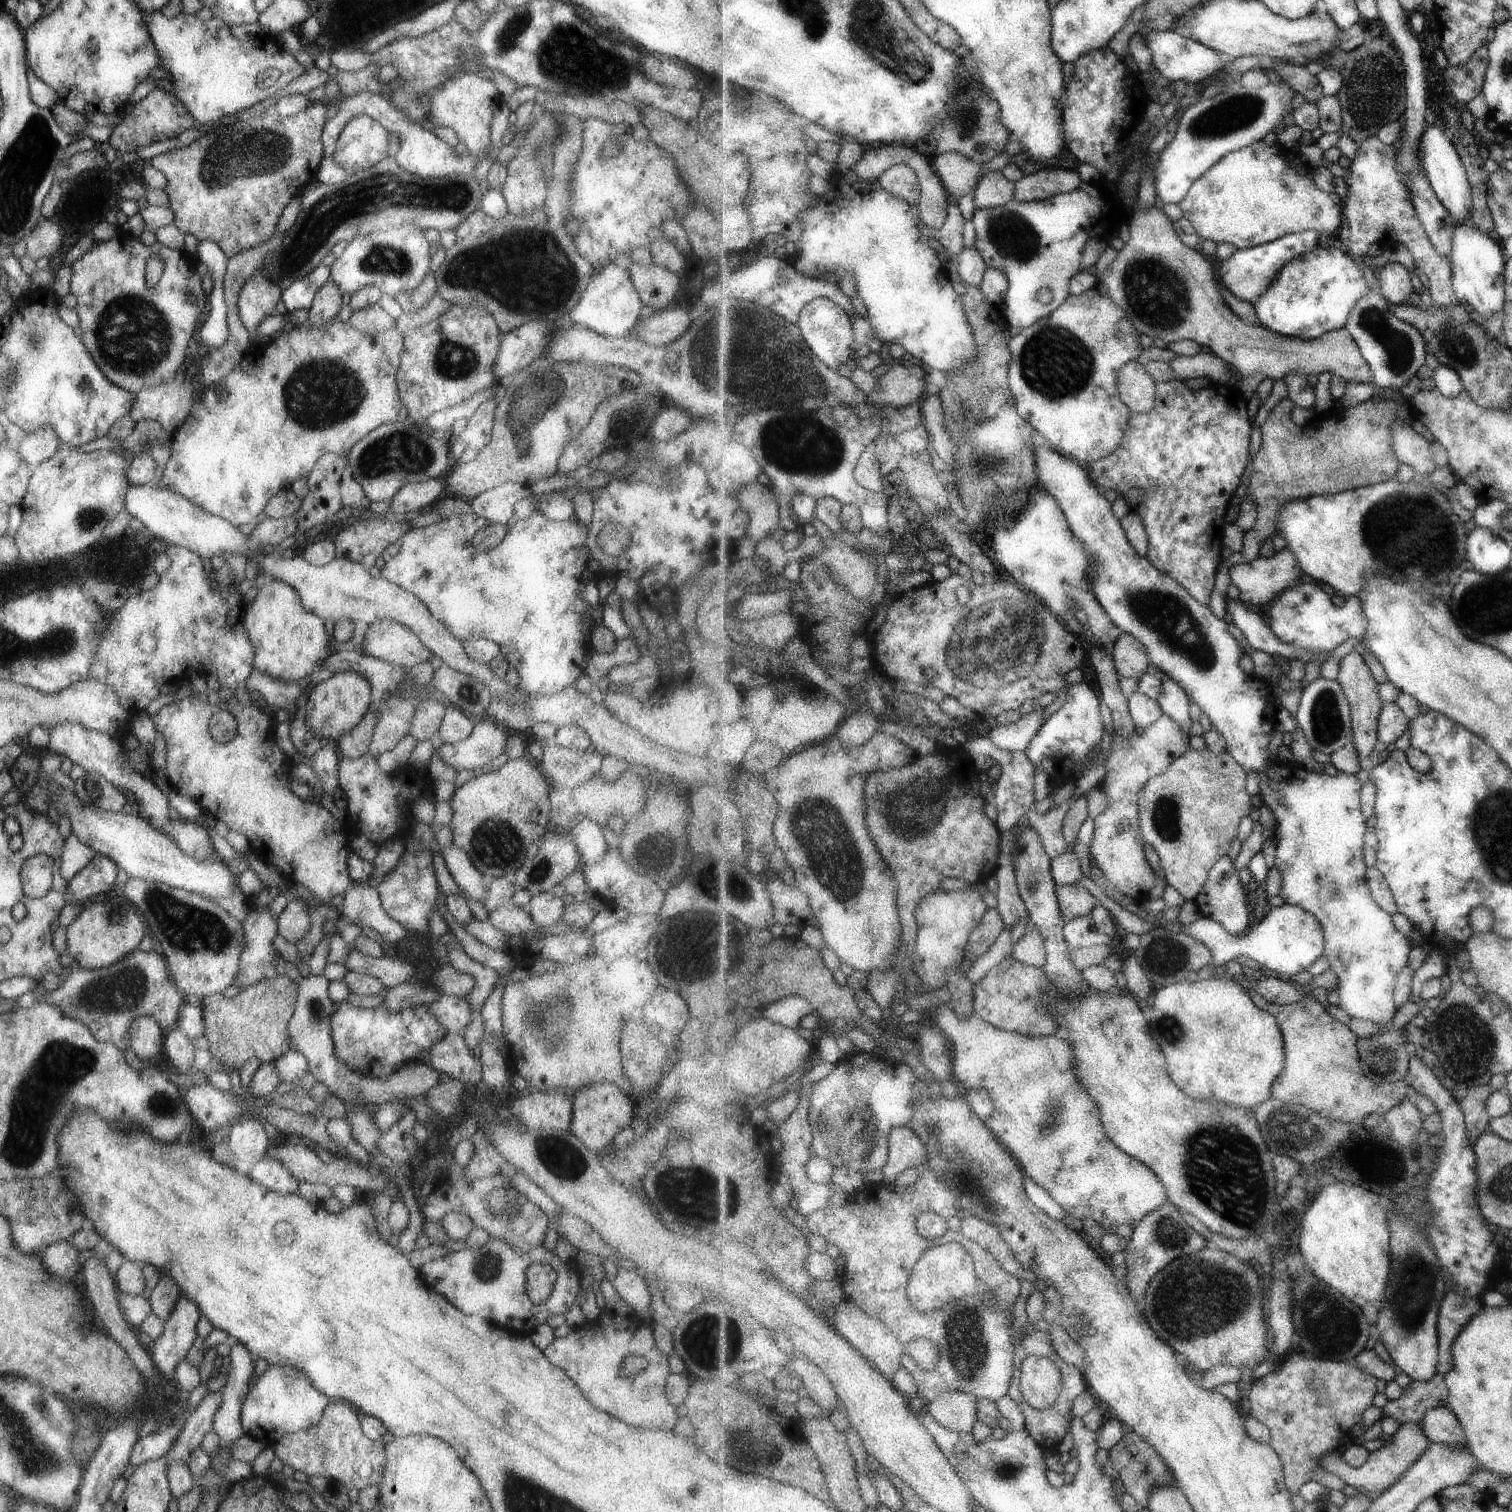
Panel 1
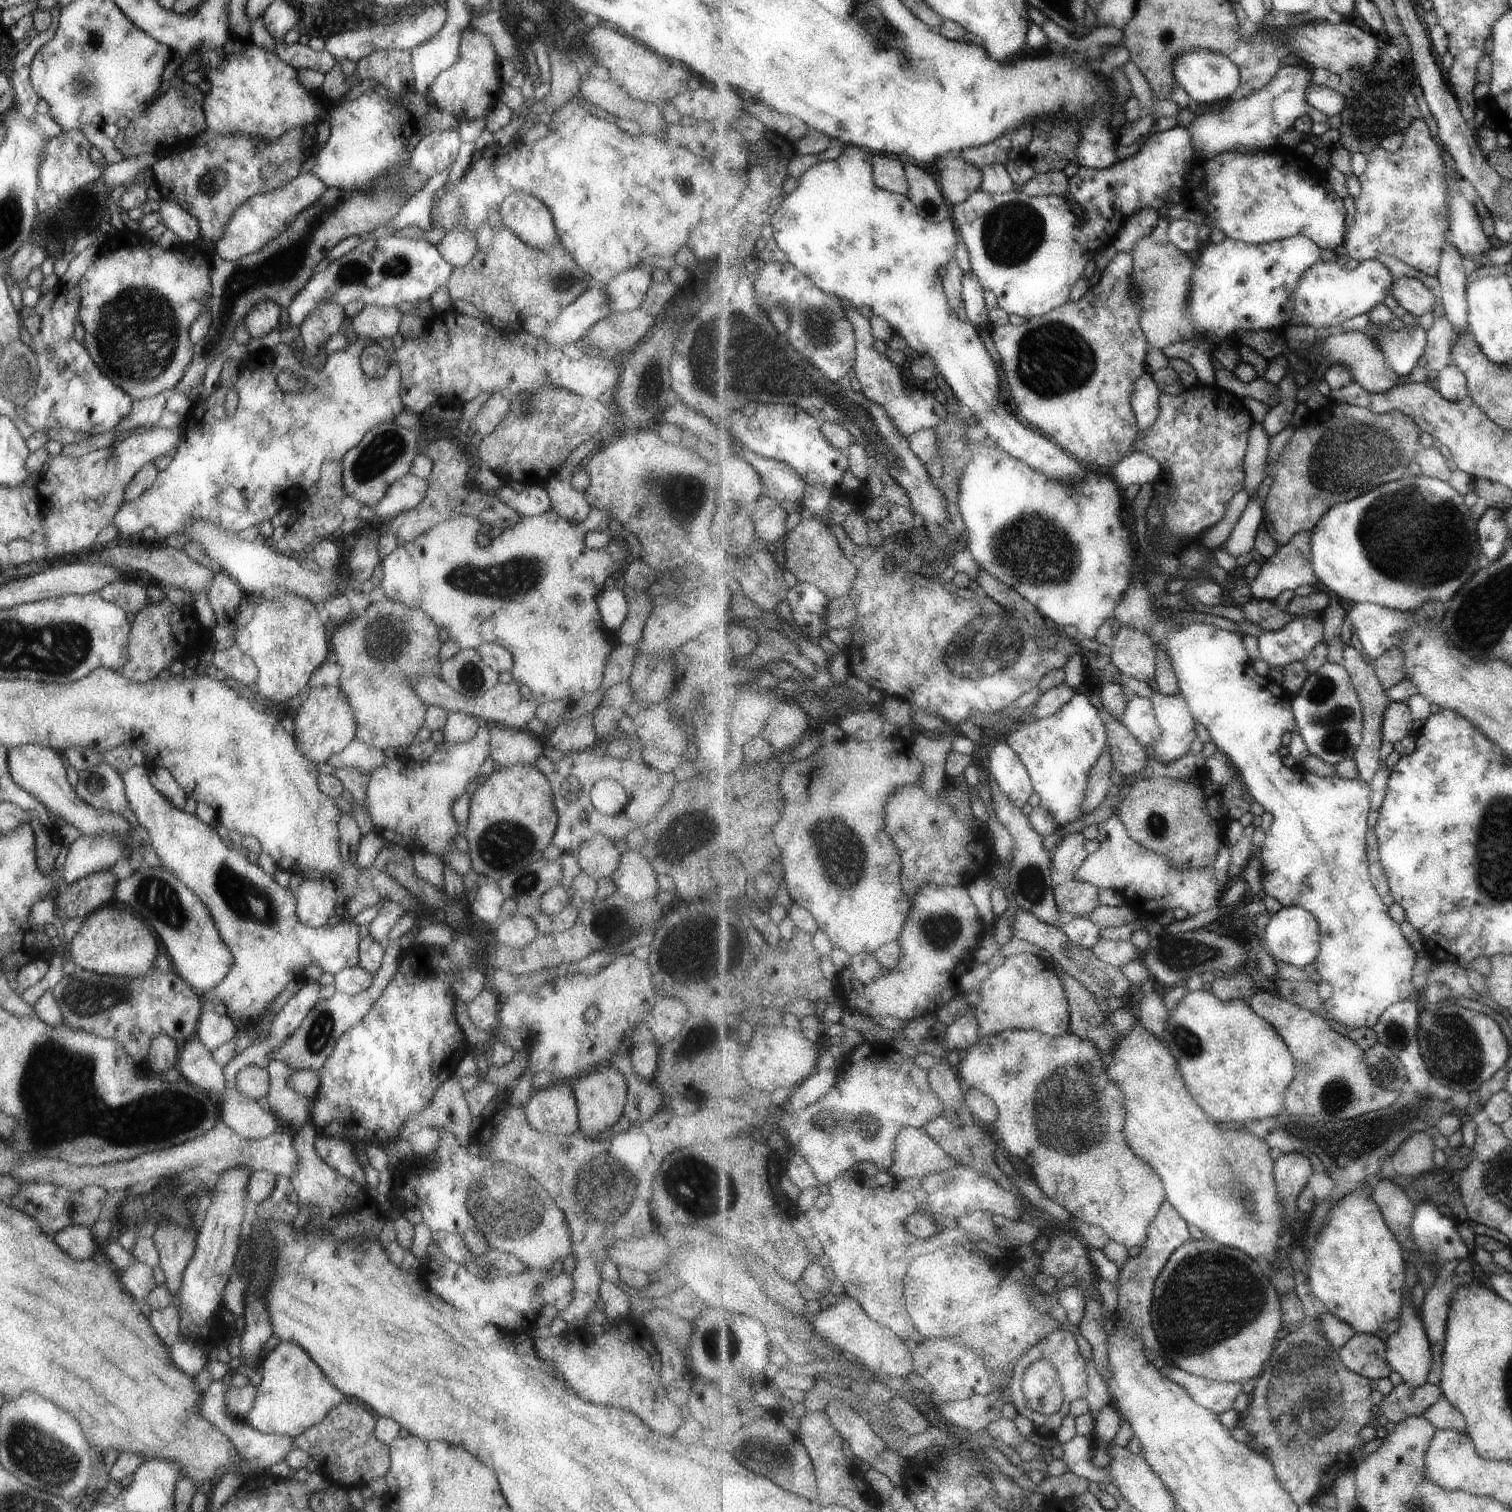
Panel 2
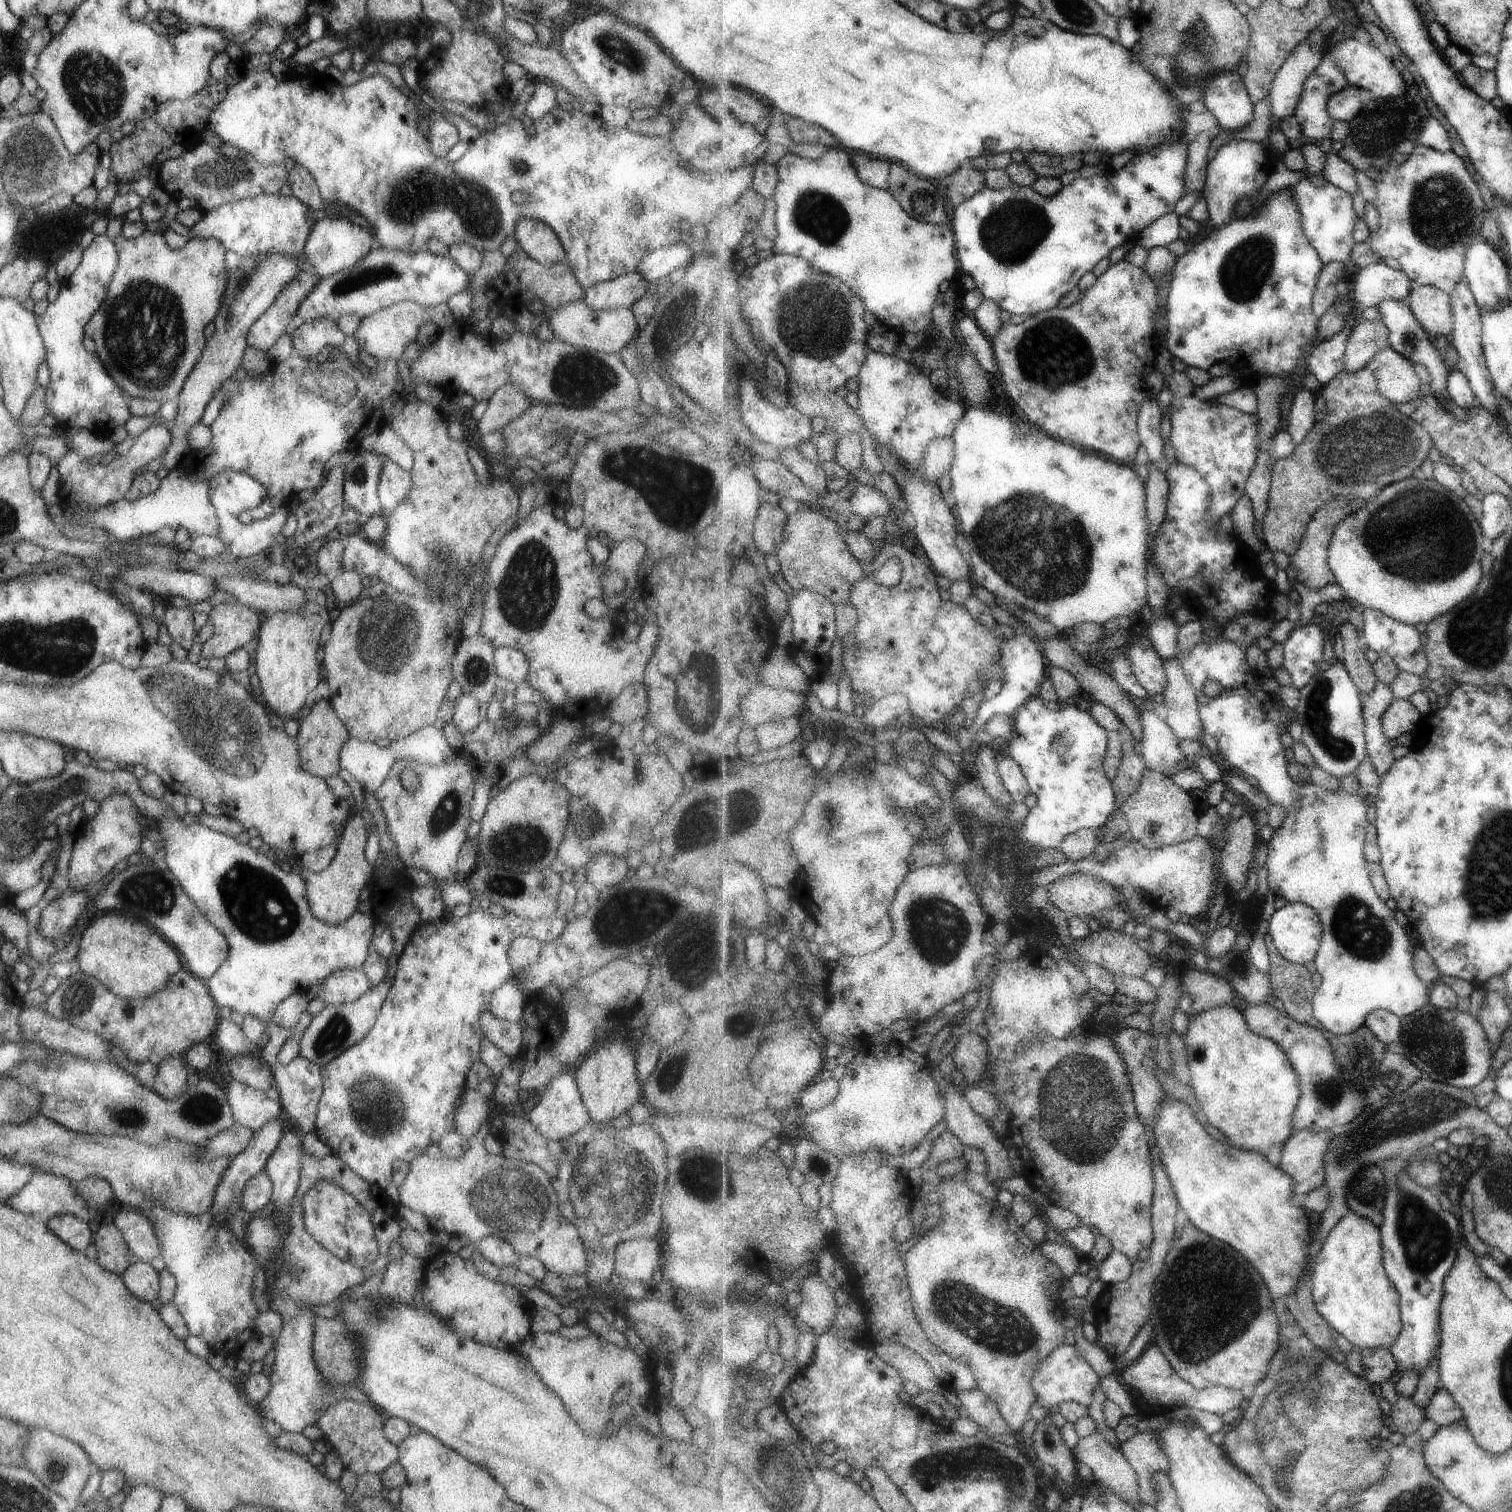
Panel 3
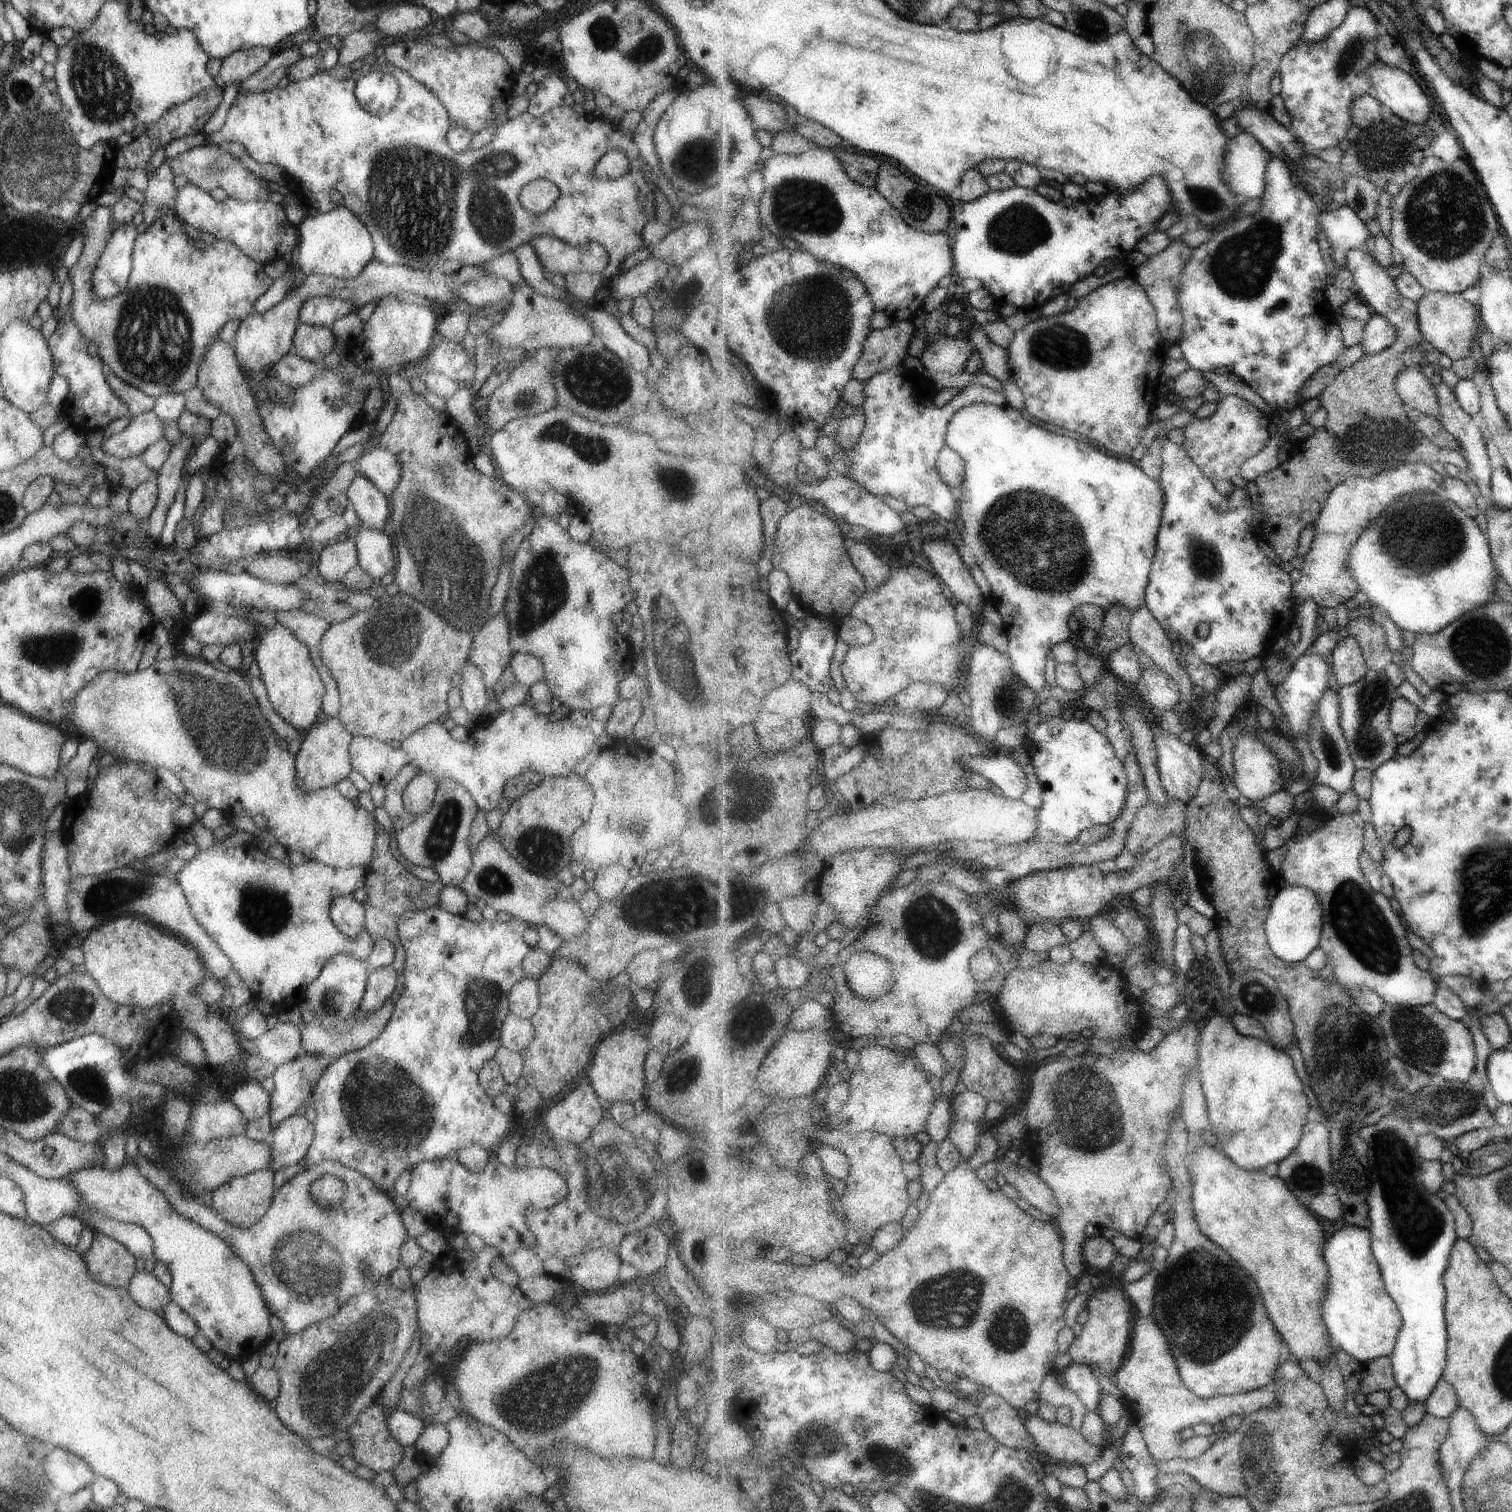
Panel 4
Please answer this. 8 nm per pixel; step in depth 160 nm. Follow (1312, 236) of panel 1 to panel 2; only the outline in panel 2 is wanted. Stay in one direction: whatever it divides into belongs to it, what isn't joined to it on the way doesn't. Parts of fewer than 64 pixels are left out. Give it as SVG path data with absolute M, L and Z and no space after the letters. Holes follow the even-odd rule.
M1295 235L1270 243L1253 244L1226 238L1223 242L1204 243L1195 270L1191 276L1191 294L1187 300L1187 316L1199 332L1207 334L1205 340L1225 340L1235 343L1234 335L1259 330L1285 330L1292 320L1294 301L1302 276L1322 260L1322 248L1309 237Z

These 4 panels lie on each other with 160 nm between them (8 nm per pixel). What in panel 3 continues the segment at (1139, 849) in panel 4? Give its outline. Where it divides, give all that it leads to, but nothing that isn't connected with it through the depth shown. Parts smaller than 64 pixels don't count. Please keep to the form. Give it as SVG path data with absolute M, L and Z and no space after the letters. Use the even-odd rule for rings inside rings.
M1147 769L1138 791L1124 805L1119 806L1119 809L1126 812L1126 817L1130 822L1126 837L1133 841L1139 841L1147 848L1181 844L1197 837L1197 812L1195 812L1195 804L1189 806L1189 790L1183 790L1181 786L1177 786L1163 771Z

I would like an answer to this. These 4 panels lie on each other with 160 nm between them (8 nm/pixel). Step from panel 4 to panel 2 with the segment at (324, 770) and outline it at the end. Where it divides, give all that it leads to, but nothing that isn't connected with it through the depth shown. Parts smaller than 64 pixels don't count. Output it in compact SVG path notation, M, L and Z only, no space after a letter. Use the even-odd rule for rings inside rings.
M337 685L309 688L307 698L300 702L298 710L291 712L291 716L294 720L292 736L295 746L314 766L325 763L329 756L340 751L354 739L354 718L346 698Z

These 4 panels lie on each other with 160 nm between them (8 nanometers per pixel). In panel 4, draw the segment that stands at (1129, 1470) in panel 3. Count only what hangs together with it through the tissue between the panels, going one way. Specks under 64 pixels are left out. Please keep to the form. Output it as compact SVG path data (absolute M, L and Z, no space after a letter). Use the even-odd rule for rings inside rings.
M1023 1412L1023 1420L1038 1450L1049 1461L1065 1465L1087 1466L1095 1462L1105 1446L1092 1445L1081 1431L1070 1424L1045 1420L1041 1415Z

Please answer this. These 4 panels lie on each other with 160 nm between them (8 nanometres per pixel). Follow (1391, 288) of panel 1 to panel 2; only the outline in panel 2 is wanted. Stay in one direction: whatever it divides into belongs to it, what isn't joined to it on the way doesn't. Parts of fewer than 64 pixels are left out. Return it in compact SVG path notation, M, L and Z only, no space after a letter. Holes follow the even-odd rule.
M1413 277L1396 280L1392 294L1398 304L1415 317L1432 312L1437 302L1434 289L1427 288L1421 280Z

